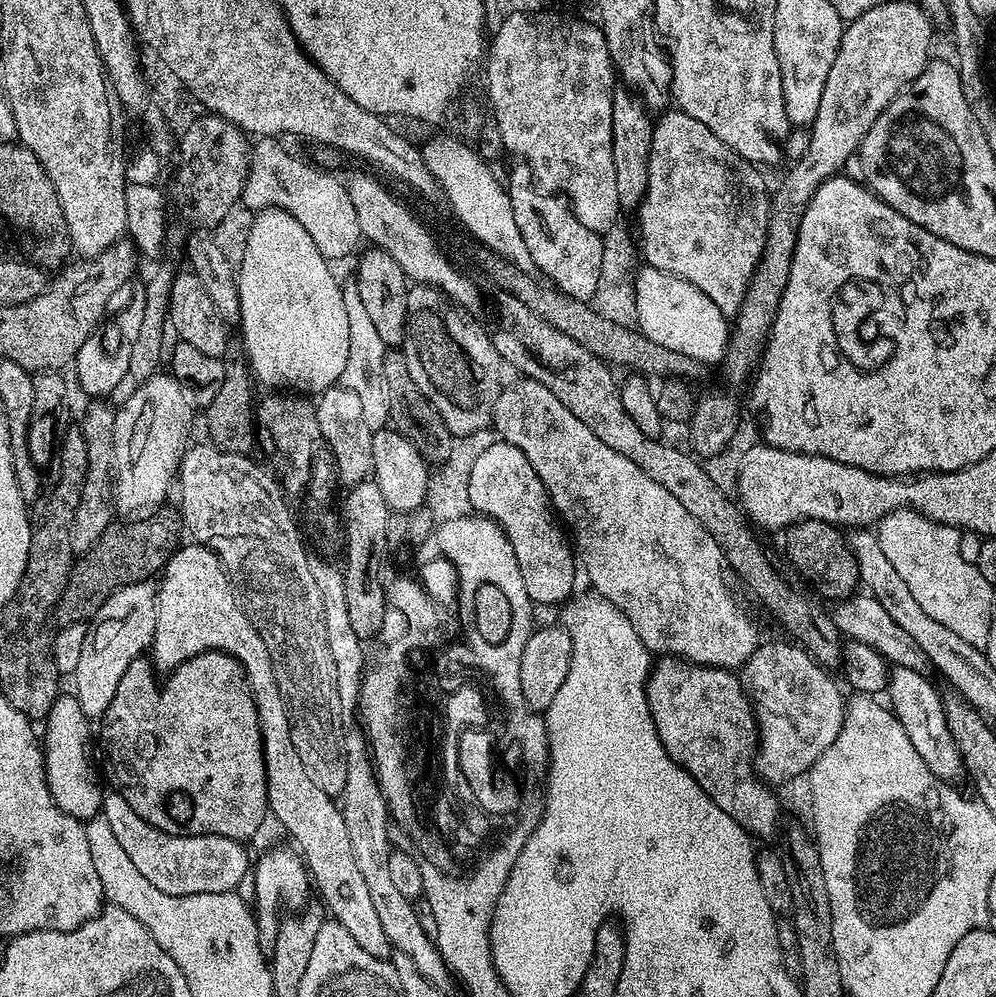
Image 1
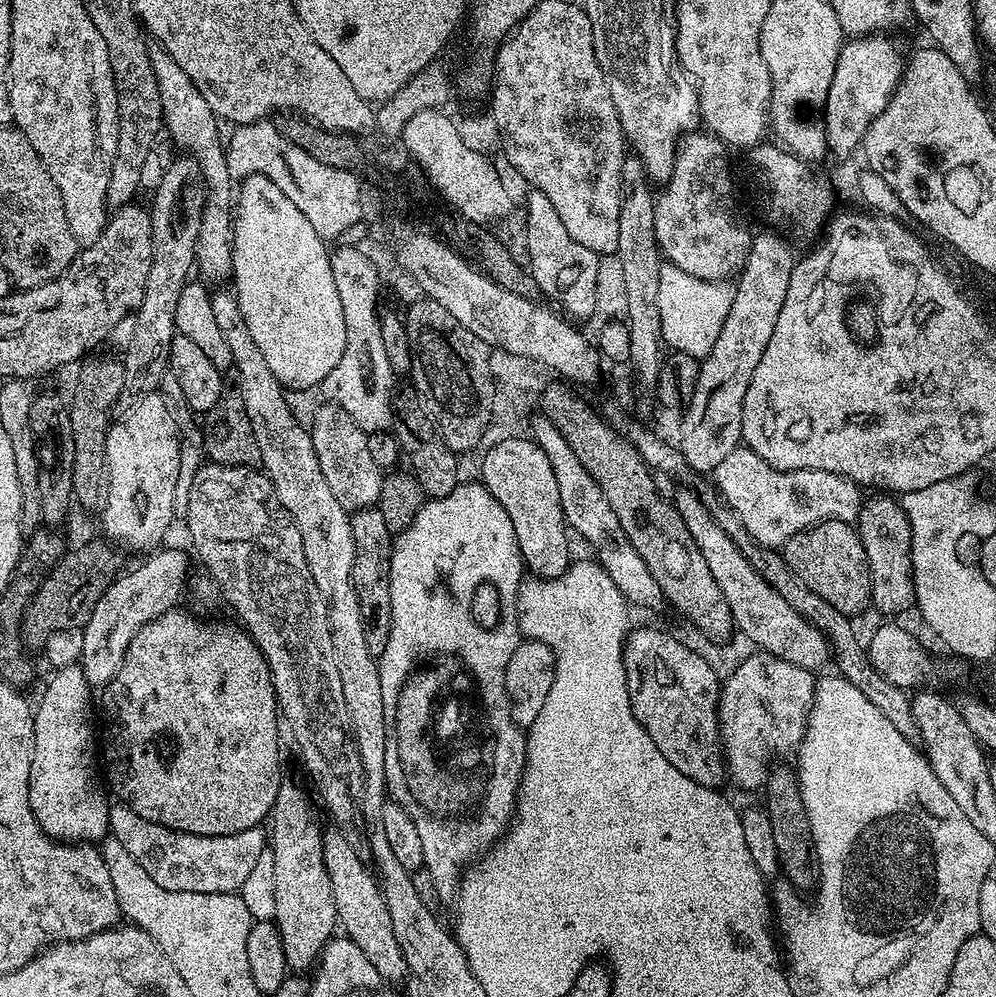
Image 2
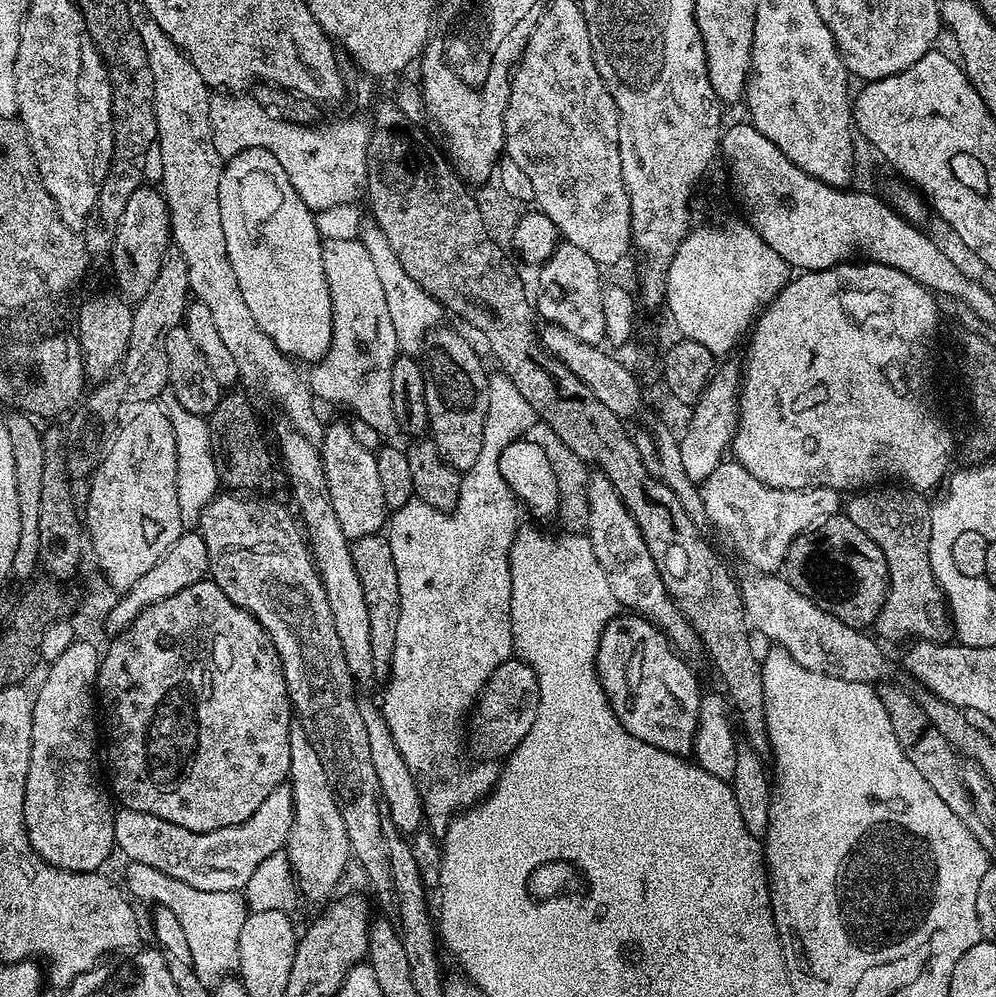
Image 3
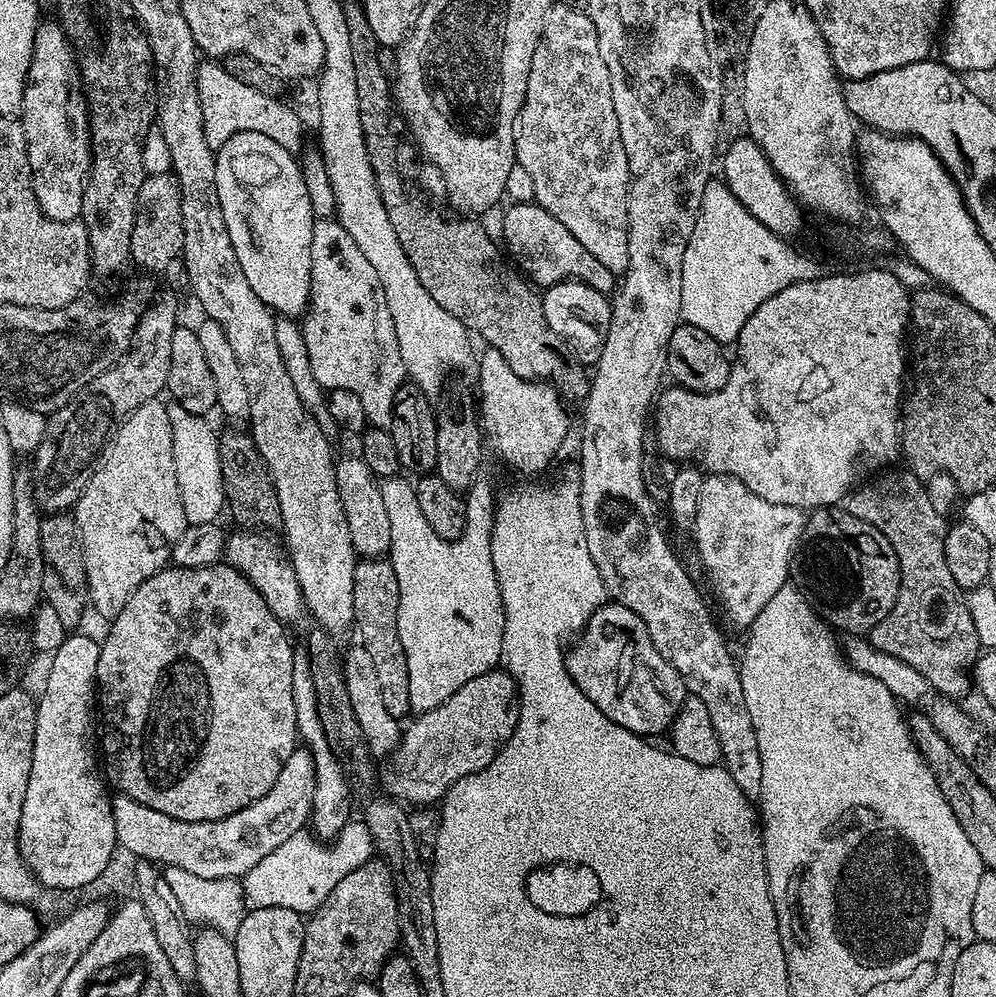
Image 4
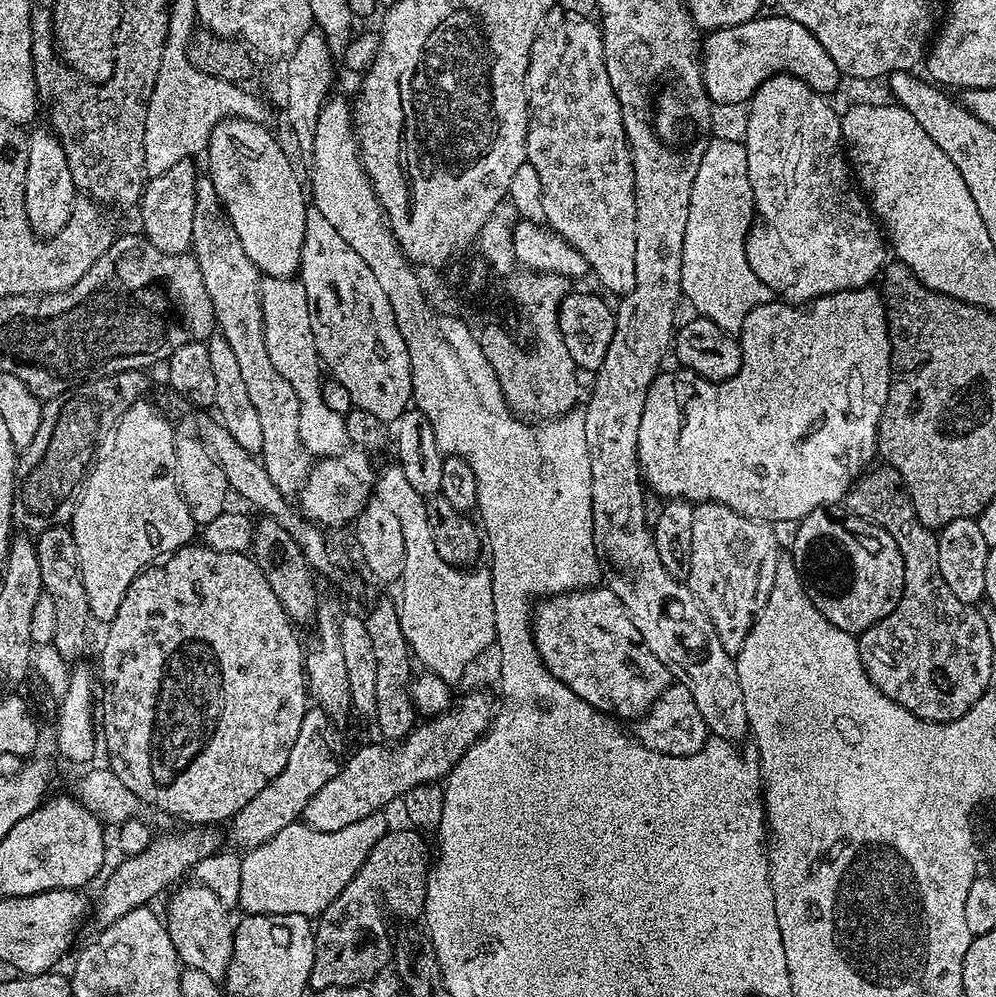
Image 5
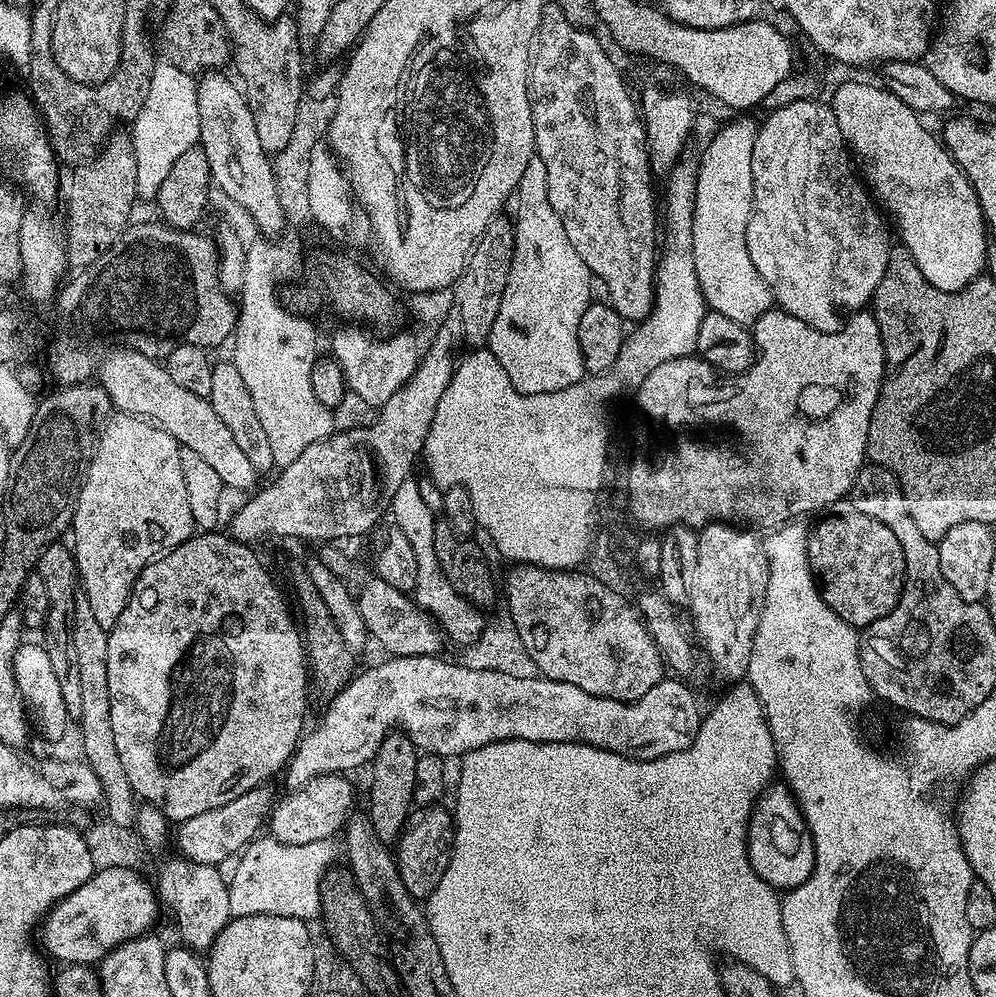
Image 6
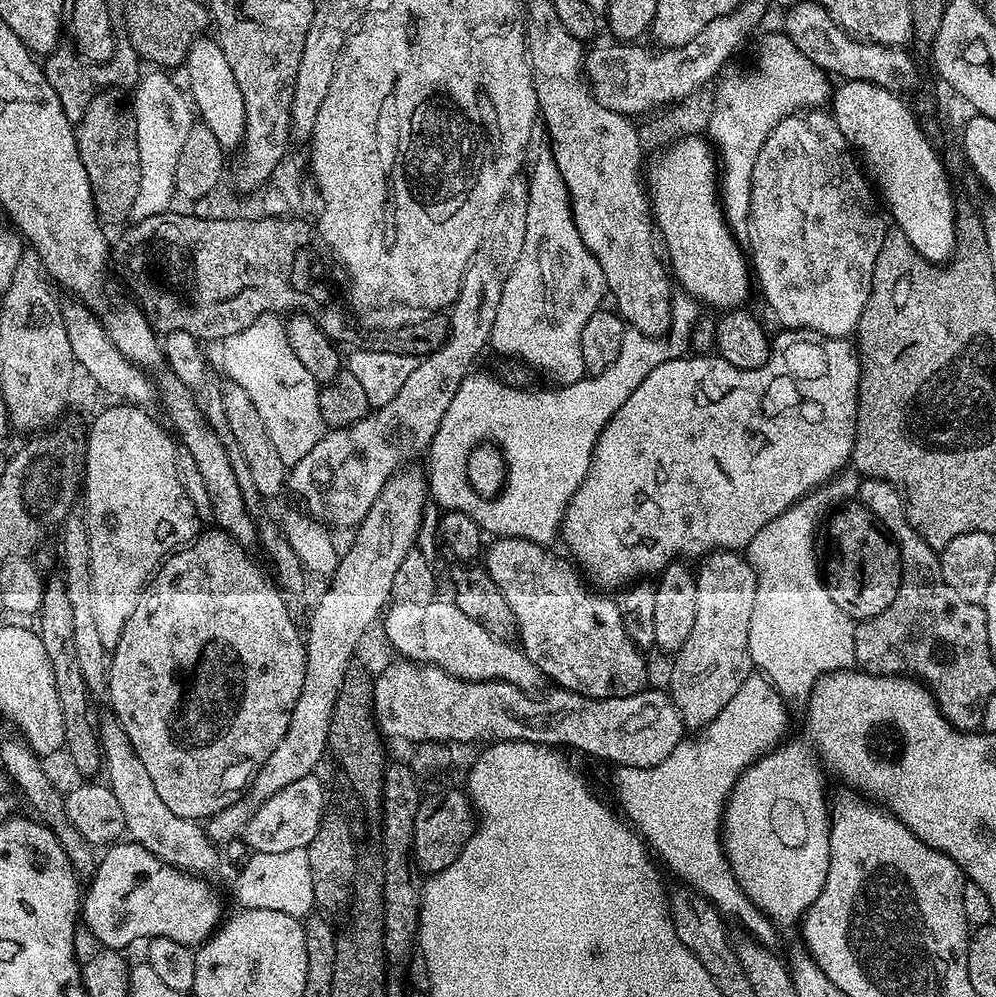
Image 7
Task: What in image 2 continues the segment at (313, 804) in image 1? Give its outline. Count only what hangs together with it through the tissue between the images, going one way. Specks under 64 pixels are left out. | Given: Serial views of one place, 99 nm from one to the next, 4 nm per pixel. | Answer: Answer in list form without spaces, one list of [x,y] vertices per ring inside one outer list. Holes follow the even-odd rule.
[[[340,830],[332,831],[336,832],[324,832],[324,861],[326,874],[330,874],[330,890],[334,890],[334,910],[339,927],[343,935],[366,954],[369,962],[374,962],[374,970],[378,970],[383,980],[403,981],[409,975],[408,963],[402,954],[402,946],[398,946],[398,938],[394,938],[394,926],[390,922],[390,910],[386,910],[384,893],[380,891],[380,881],[366,860],[364,865],[355,846],[344,837],[347,835]]]

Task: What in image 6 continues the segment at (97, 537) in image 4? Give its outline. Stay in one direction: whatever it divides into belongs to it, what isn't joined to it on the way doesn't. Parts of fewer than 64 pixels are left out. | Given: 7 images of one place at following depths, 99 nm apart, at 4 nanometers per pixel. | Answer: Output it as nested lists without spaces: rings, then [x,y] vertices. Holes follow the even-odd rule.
[[[125,414],[113,415],[108,421],[108,425],[100,432],[100,439],[95,441],[94,451],[91,453],[90,459],[86,464],[86,471],[82,476],[80,492],[76,495],[76,509],[72,515],[72,526],[70,529],[71,547],[74,549],[76,557],[76,570],[78,573],[79,583],[82,585],[82,591],[86,598],[89,599],[90,609],[94,610],[95,621],[99,626],[105,629],[112,628],[114,622],[118,622],[118,614],[122,614],[122,610],[126,606],[128,596],[132,592],[132,585],[140,576],[140,571],[151,564],[153,560],[160,559],[166,552],[171,552],[173,548],[180,544],[185,544],[187,540],[194,534],[194,525],[192,523],[192,515],[190,514],[190,502],[186,502],[186,486],[182,478],[182,466],[180,465],[181,444],[175,440],[166,430],[159,425],[152,423],[140,416],[131,416]]]

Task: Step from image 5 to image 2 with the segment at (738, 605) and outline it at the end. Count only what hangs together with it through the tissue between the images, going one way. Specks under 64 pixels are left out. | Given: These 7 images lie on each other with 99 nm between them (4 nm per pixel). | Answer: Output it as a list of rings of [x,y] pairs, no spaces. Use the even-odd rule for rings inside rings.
[[[746,446],[730,450],[730,455],[716,467],[714,479],[719,499],[736,511],[744,529],[763,548],[779,549],[794,534],[823,520],[852,524],[860,515],[862,488],[850,478],[826,470],[783,472]]]

